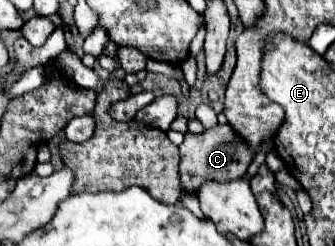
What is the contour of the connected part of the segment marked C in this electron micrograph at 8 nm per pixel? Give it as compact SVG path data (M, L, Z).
M218 124L210 130L204 130L202 134L186 132L184 142L180 144L180 180L182 180L182 186L188 192L196 192L200 188L200 184L208 182L208 180L242 178L246 174L246 168L250 166L252 158L262 148L272 150L272 138L266 138L260 146L252 148L250 144L246 144L246 140L240 134L236 134L234 128L230 128L230 124L224 124L224 126Z

